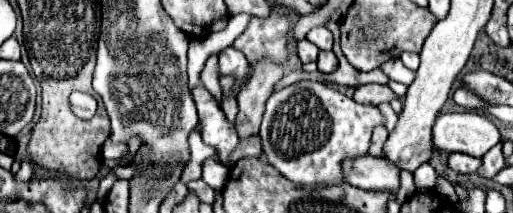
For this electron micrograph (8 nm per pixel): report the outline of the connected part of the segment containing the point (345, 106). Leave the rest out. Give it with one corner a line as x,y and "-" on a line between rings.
296,82
274,92
266,102
260,126
262,150
284,178
296,186
342,184
342,162
368,154
370,136
376,126
386,120
376,106
362,106
352,98
334,90
328,82

